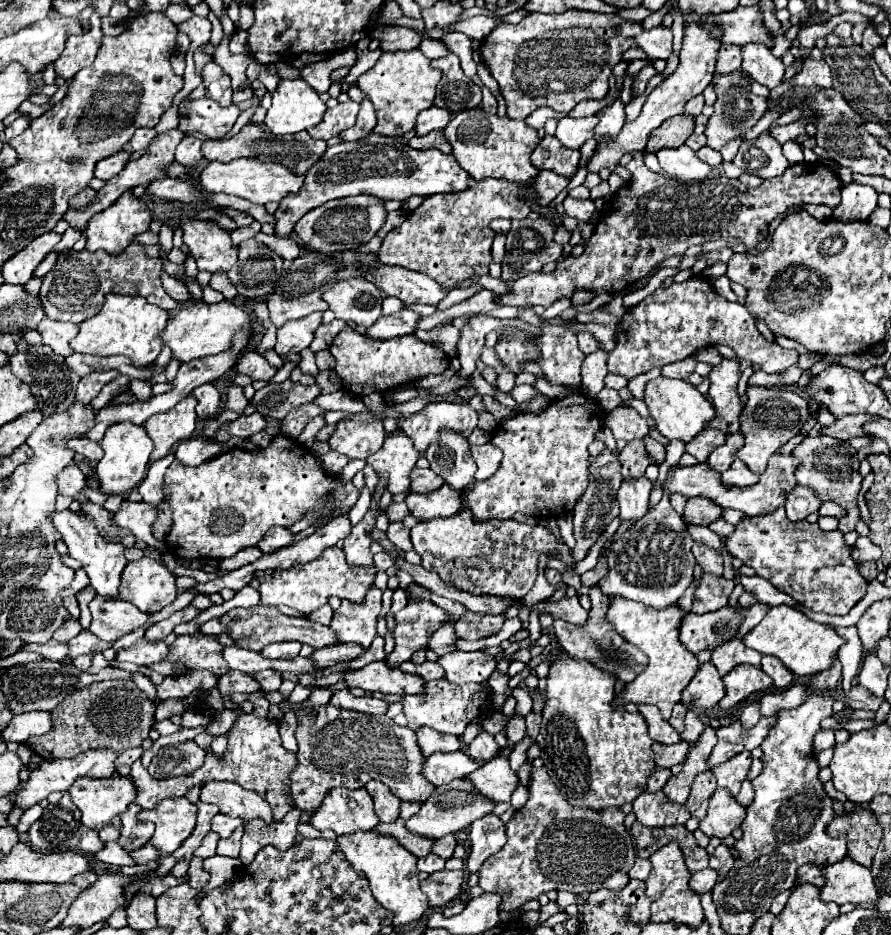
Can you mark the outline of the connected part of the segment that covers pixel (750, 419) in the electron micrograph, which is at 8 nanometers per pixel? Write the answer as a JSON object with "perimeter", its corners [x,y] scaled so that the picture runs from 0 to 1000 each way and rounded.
{"perimeter":[[[840,413],[838,428],[833,443],[831,443],[831,462],[837,468],[835,479],[826,486],[846,507],[855,507],[862,498],[864,488],[880,477],[889,466],[898,462],[902,451],[909,445],[907,428],[900,426],[896,419],[882,417],[882,415],[853,415],[853,413]]]}

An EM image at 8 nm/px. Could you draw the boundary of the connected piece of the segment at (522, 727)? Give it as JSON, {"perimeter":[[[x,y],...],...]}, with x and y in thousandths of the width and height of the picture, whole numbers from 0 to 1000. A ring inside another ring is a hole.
{"perimeter":[[[577,766],[570,776],[568,776],[568,785],[570,785],[570,796],[581,796],[586,794],[588,785],[590,785],[590,774],[586,766]]]}

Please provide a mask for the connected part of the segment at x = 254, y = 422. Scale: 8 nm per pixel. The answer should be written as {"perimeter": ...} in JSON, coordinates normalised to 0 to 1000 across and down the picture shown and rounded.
{"perimeter":[[[287,441],[287,443],[283,443],[283,445],[272,445],[272,447],[263,449],[263,451],[254,451],[254,453],[249,456],[249,460],[245,460],[245,464],[240,466],[240,471],[247,473],[247,475],[251,475],[251,473],[256,473],[258,466],[281,468],[281,466],[294,462],[296,456],[299,456],[299,451],[296,451],[294,443]]]}

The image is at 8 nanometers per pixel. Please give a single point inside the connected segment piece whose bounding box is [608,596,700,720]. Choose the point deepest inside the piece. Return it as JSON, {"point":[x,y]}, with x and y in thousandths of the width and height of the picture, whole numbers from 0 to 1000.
{"point":[752,714]}

